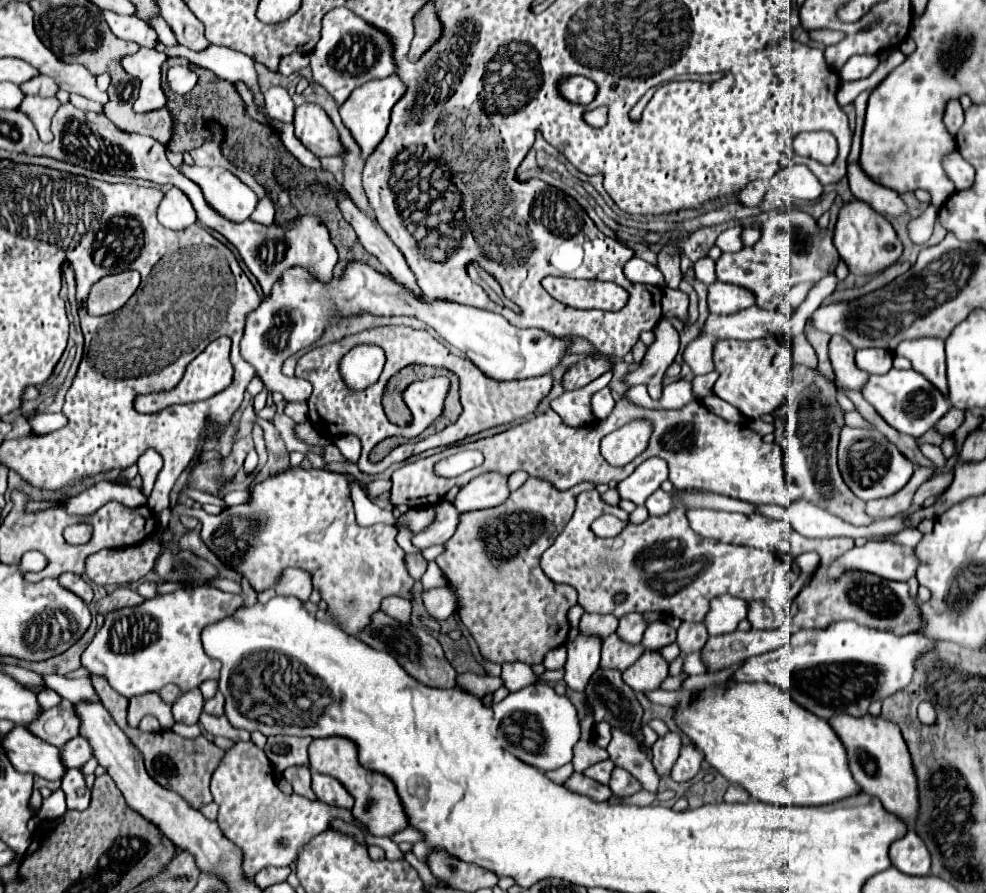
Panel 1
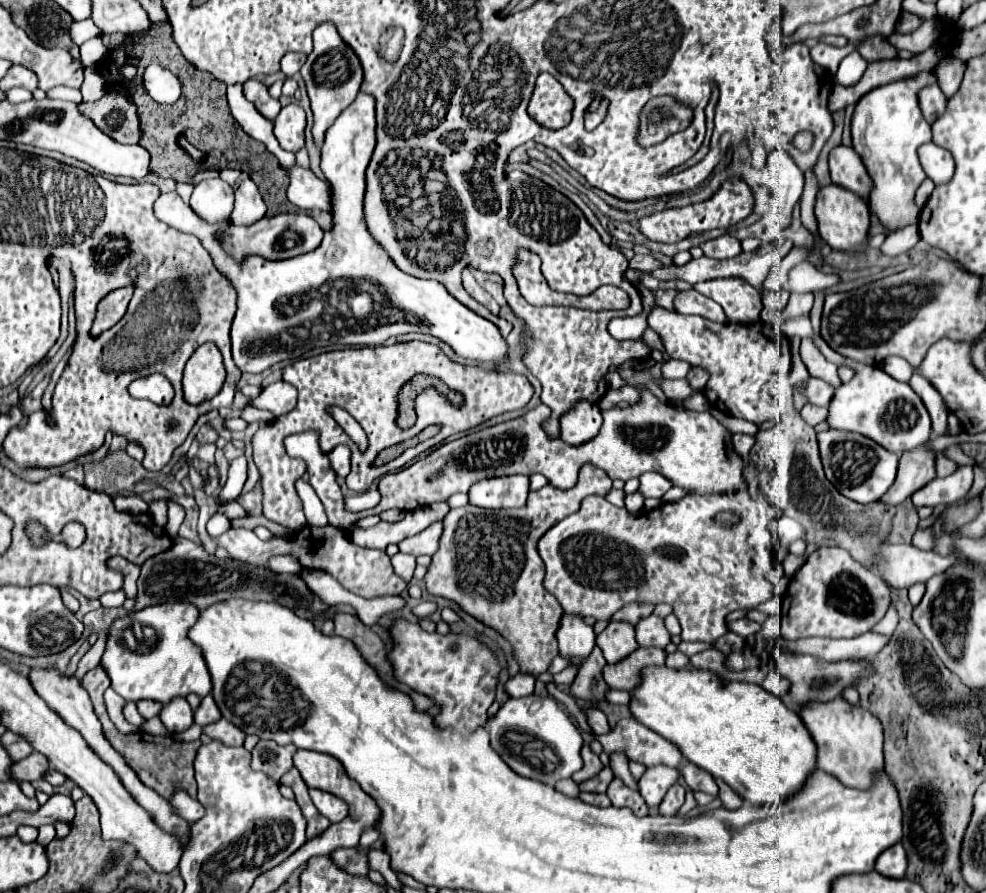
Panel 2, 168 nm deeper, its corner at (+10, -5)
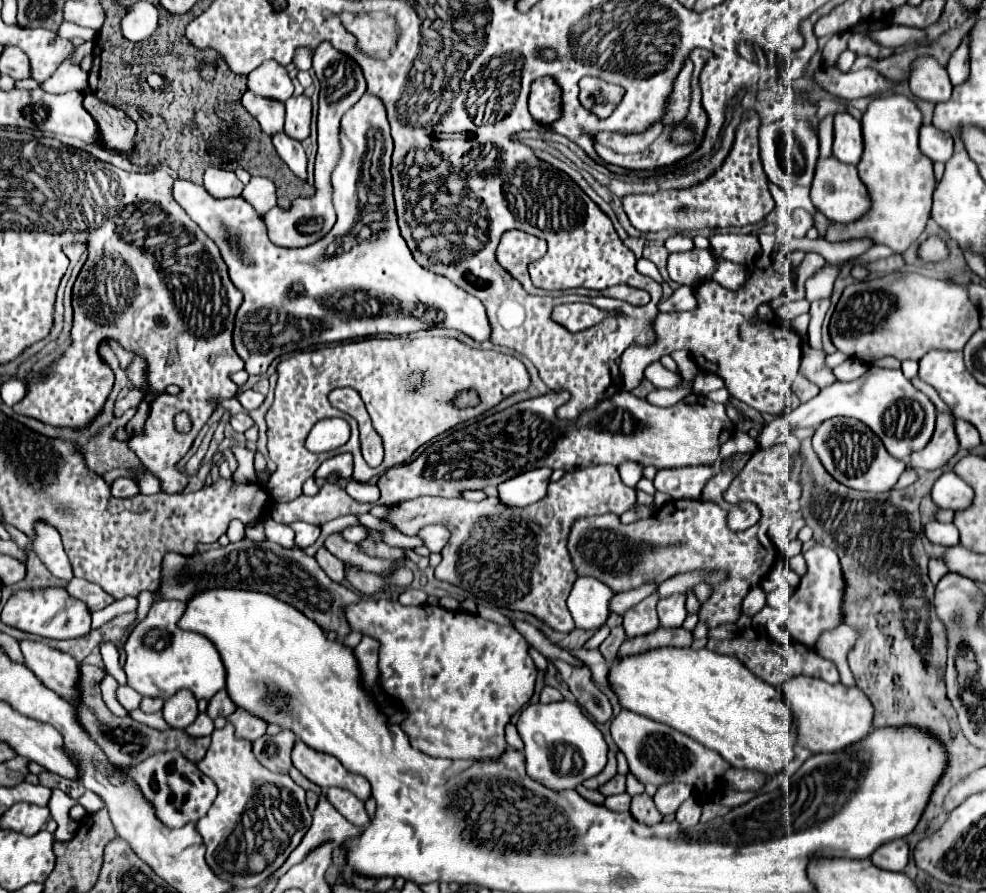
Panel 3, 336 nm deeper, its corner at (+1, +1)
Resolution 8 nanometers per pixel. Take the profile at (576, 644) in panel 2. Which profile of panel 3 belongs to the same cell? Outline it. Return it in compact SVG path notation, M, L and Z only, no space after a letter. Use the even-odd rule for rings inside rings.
M577 577L567 607L579 629L599 629L609 617L609 599L613 597L611 587L595 581L593 577Z

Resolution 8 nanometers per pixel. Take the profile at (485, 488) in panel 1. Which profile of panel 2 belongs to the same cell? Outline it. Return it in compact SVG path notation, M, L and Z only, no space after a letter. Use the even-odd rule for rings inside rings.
M508 475L482 479L474 483L468 491L470 505L478 505L484 509L508 509L522 507L528 495L528 477L526 475Z

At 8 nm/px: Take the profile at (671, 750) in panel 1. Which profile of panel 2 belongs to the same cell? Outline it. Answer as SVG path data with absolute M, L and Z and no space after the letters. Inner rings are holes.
M666 765L648 767L638 781L640 795L648 805L660 805L668 787L674 785L676 781L678 781L678 771L674 767L666 767Z

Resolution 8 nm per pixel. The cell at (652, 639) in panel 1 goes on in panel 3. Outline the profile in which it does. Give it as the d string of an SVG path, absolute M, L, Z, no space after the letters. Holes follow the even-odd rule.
M675 593L675 595L663 597L657 605L657 611L659 611L661 627L681 627L687 617L685 593Z

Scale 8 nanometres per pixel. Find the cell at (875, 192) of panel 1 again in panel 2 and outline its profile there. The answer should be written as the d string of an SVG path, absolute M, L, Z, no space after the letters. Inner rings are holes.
M838 145L830 153L828 163L830 163L830 175L832 175L834 185L840 185L840 187L856 193L864 201L870 199L874 183L852 147Z

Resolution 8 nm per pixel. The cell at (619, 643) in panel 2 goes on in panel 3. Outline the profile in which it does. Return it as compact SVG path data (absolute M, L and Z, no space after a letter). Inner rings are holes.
M653 593L623 613L623 627L627 631L627 637L647 635L659 627L659 617L655 609L657 601L659 593Z

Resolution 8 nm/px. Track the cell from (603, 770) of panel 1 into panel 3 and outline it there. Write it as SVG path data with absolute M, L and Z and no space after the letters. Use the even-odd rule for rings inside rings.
M615 775L615 777L613 777L607 785L603 785L599 791L601 791L605 797L623 793L623 791L625 791L625 777L623 777L623 775Z

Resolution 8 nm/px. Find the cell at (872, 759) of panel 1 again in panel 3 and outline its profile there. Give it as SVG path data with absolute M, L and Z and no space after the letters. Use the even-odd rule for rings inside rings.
M795 675L779 687L787 705L791 705L797 727L797 743L809 747L811 753L833 753L863 739L873 729L873 705L857 687L845 687L841 683L825 683L817 677Z

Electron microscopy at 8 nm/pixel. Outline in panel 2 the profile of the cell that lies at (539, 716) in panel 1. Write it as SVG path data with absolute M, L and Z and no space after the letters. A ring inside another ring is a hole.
M518 697L508 699L496 715L486 721L490 731L490 745L502 757L502 761L518 775L554 785L560 779L570 777L582 767L582 735L570 721L558 701L550 697Z

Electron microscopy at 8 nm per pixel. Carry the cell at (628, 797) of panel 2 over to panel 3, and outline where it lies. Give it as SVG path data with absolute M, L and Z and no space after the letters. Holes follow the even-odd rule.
M647 793L633 797L633 801L631 801L631 815L643 825L657 825L659 819L663 819L661 813L655 809L653 799Z

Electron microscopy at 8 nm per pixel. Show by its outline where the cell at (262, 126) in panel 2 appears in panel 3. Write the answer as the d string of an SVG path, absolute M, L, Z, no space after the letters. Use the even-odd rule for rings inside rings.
M247 91L243 95L243 105L245 109L259 121L261 129L267 135L275 135L279 131L283 131L283 117L285 117L285 107L281 101L271 101L271 99L263 99L257 97L255 93Z

